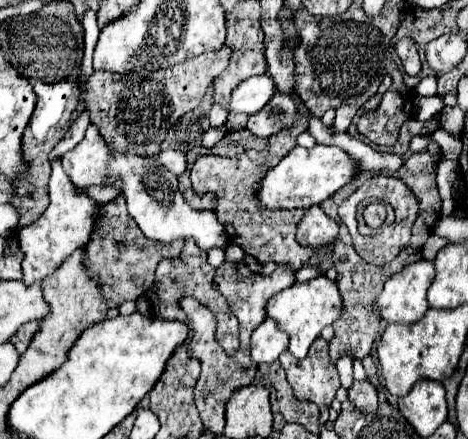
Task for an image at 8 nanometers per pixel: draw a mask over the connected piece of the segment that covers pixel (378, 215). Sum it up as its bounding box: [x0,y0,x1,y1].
[363,202,385,228]

